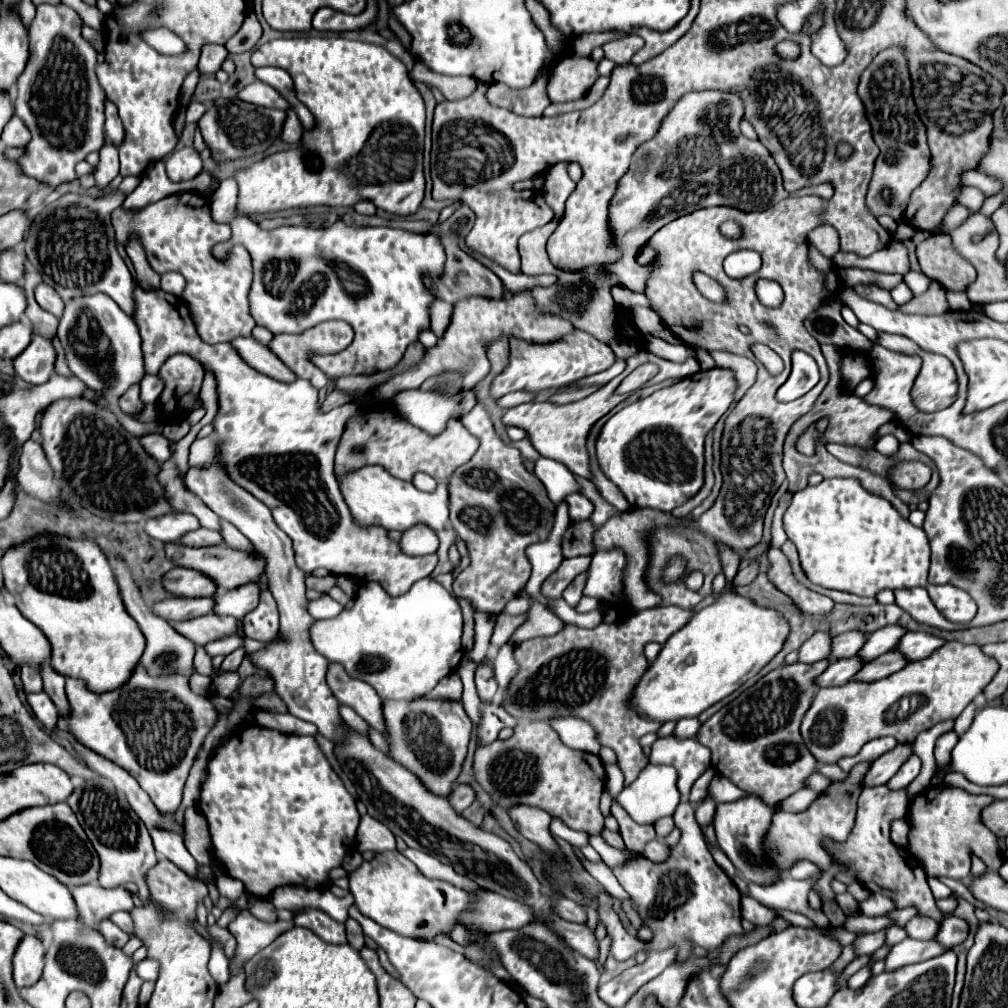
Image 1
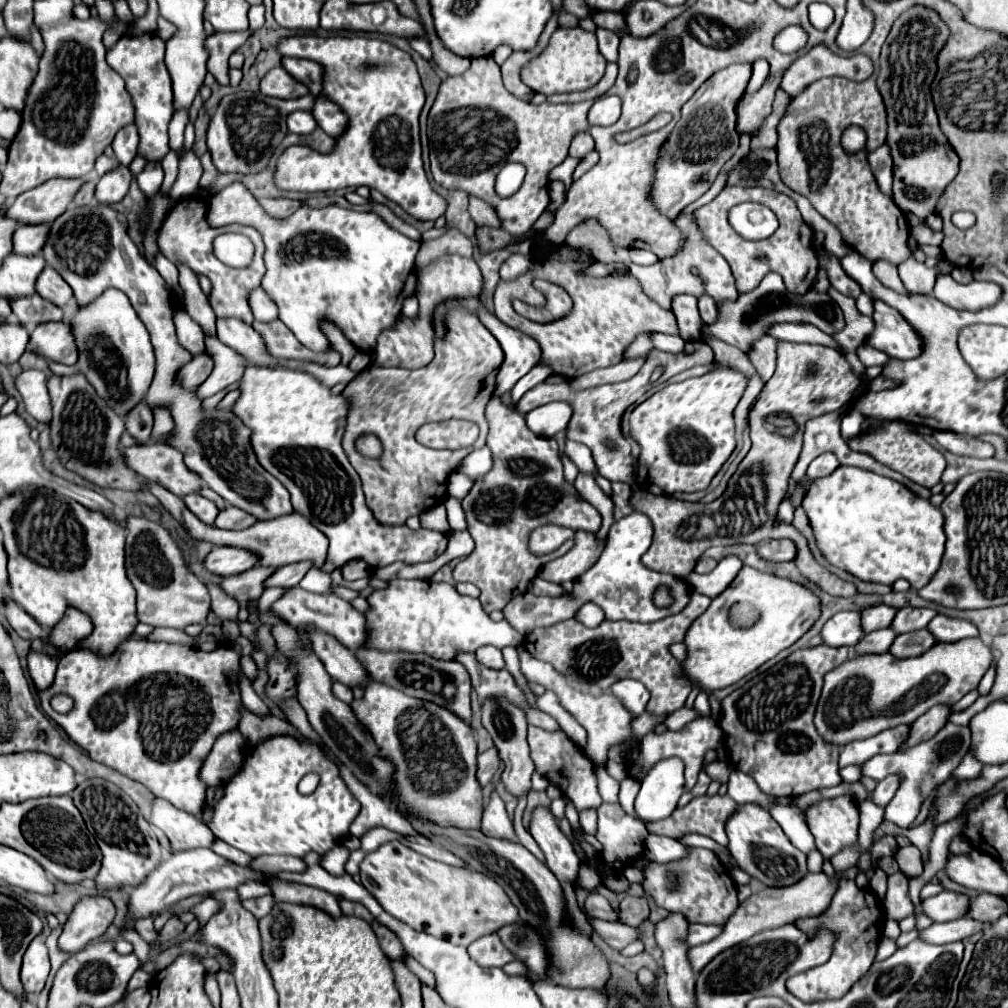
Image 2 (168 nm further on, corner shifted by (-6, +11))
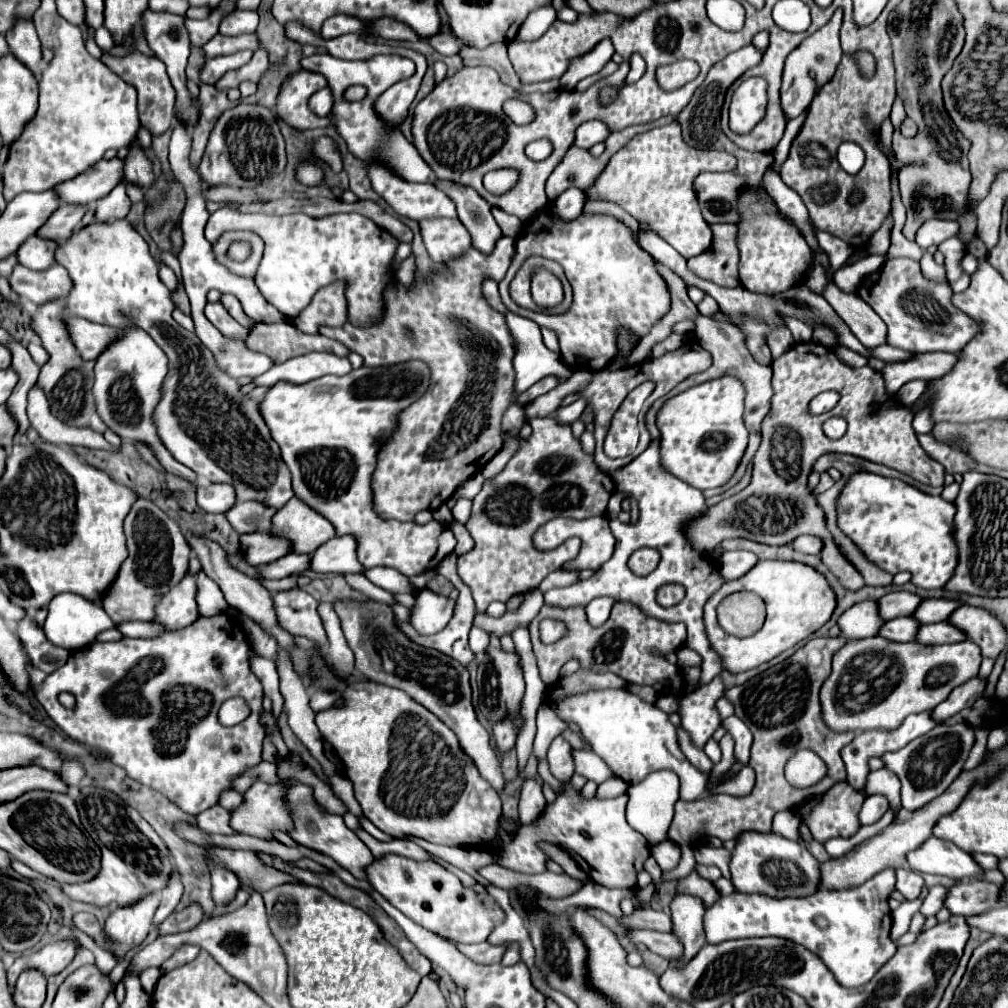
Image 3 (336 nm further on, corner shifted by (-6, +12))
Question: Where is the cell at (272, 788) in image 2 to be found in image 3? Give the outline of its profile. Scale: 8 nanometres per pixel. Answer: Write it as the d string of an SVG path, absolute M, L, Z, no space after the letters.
M254 782L242 796L244 802L230 810L230 826L234 832L238 834L248 834L248 836L256 836L262 840L276 840L274 838L274 830L278 832L292 832L294 830L294 814L290 810L290 806L286 804L286 788L288 784L284 782L274 782L274 784L266 784L266 782Z

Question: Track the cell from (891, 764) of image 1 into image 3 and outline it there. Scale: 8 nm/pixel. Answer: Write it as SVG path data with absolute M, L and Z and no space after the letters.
M974 678L974 680L968 680L966 684L962 684L962 686L958 686L958 688L954 688L954 690L950 692L950 696L948 696L944 702L940 702L940 704L930 712L932 720L938 722L938 724L942 724L942 722L946 722L948 718L956 716L958 712L962 712L964 708L970 708L970 706L982 696L984 686L986 686L986 680Z

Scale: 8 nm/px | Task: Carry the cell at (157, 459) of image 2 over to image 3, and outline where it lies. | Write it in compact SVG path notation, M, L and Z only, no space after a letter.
M34 384L28 392L28 418L30 418L31 429L40 434L46 442L100 448L114 454L118 452L118 448L108 444L102 434L90 428L70 428L64 422L60 422L56 416L52 416L46 394L38 384Z

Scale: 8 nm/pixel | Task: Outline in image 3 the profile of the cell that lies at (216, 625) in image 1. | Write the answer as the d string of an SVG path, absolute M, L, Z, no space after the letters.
M136 500L124 520L124 534L128 540L128 558L124 560L114 588L106 592L102 608L114 620L114 624L132 620L154 620L156 604L162 600L162 592L176 586L188 572L188 560L192 548L184 538L180 526L168 518L150 500Z

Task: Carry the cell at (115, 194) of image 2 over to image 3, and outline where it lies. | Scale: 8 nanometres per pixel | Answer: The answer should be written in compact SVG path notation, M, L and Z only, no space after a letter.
M118 184L116 188L112 188L112 192L108 196L104 196L102 200L98 200L96 206L96 218L98 220L116 220L116 218L124 218L130 210L132 202L126 196L124 184Z

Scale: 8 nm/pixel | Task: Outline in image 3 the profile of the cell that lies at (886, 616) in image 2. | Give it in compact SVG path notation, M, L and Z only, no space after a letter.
M890 592L878 600L878 616L884 622L894 620L898 616L910 616L920 602L922 598L910 592Z

